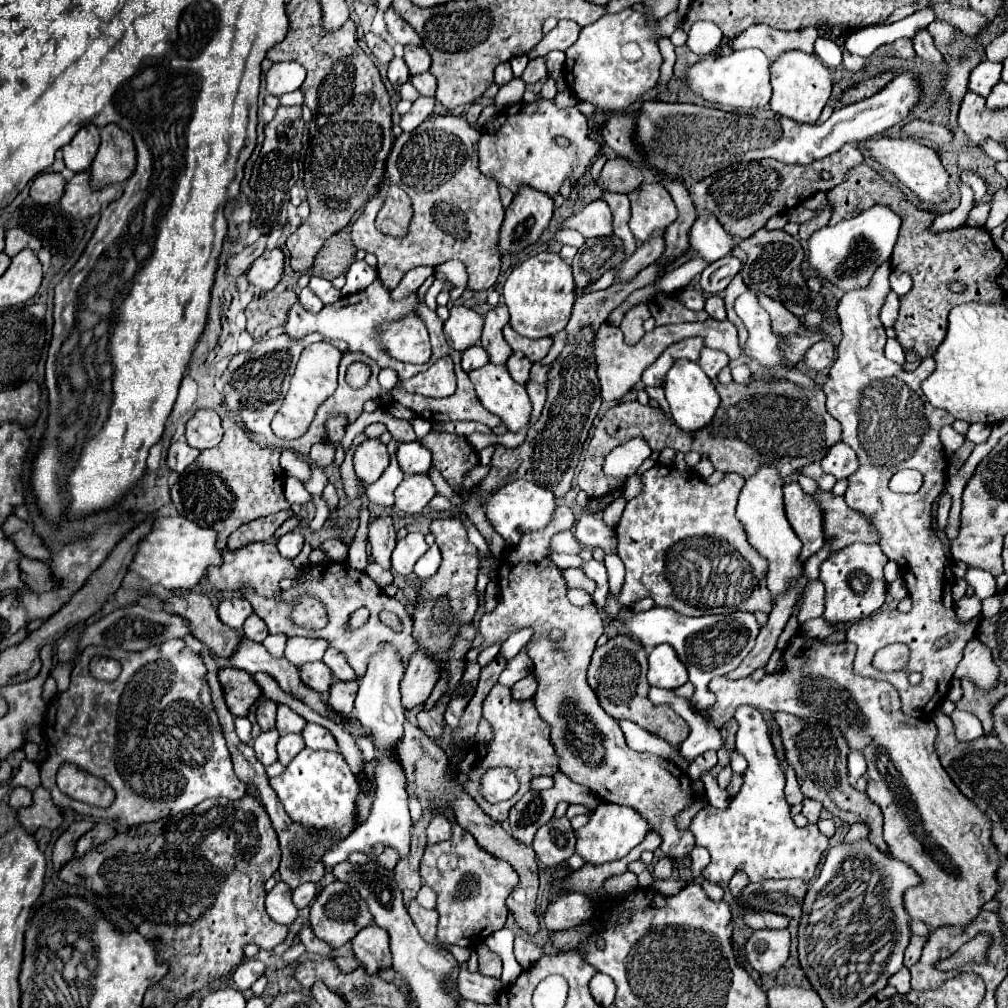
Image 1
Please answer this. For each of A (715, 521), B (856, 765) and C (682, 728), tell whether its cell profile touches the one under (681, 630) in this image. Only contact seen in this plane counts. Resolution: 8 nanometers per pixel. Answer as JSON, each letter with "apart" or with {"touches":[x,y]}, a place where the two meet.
{"A":{"touches":[704,614]},"B":"apart","C":{"touches":[639,642]}}

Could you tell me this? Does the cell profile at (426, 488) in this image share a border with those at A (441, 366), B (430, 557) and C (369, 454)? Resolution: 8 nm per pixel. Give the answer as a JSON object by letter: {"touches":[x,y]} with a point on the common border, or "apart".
{"A":"apart","B":"apart","C":"apart"}

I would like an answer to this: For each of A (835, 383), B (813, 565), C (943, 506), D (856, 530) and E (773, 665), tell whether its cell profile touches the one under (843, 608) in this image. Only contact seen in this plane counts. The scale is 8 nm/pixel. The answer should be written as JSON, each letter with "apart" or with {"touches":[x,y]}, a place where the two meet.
{"A":{"touches":[882,551]},"B":{"touches":[820,566]},"C":"apart","D":{"touches":[853,543]},"E":"apart"}

